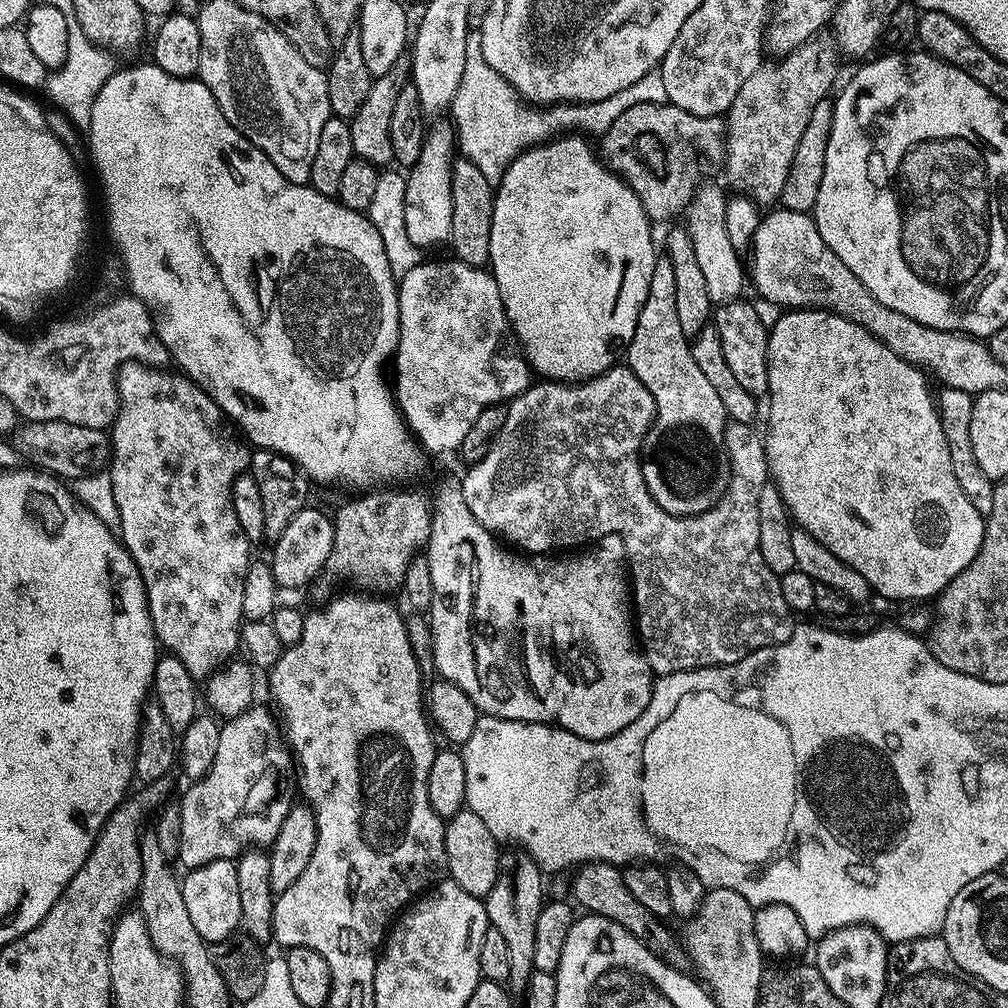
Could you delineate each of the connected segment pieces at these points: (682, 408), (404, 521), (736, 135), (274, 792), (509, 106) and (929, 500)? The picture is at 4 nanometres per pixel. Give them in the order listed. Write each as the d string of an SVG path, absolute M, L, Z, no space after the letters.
M667 258L657 259L654 274L650 274L650 290L646 290L646 302L642 302L642 310L638 314L638 326L634 330L634 338L627 346L627 367L650 390L656 407L656 417L652 419L652 427L644 436L640 447L640 469L646 482L646 490L650 490L652 500L675 516L697 516L710 510L726 494L728 483L732 477L732 463L728 461L728 451L724 445L726 417L724 407L718 394L714 394L714 386L702 374L698 362L694 362L690 337L682 334L682 326L678 323L676 305L676 285L674 270Z
M380 486L375 490L356 494L337 512L334 512L334 546L330 550L327 567L333 568L340 576L349 576L360 590L377 590L382 594L392 594L401 587L406 574L406 566L412 561L414 550L425 547L430 538L432 525L432 500L424 492L411 492L408 486Z
M813 38L807 40L806 43L798 46L793 52L787 52L785 56L779 57L776 64L765 63L754 74L750 74L750 78L746 78L746 82L742 82L742 90L738 90L738 94L734 94L734 102L728 108L726 113L726 139L724 141L724 162L723 171L728 171L728 180L733 184L733 189L739 190L743 195L748 196L758 206L772 206L780 199L782 186L786 184L786 174L790 174L790 162L794 162L794 150L798 150L798 138L802 138L802 130L806 130L806 122L810 119L810 110L814 110L814 106L818 102L822 102L828 95L828 91L832 88L832 83L836 80L836 56L838 57L838 49L831 39L820 40L821 38Z
M253 706L240 716L225 719L220 725L214 764L203 778L187 785L189 788L185 790L184 797L179 797L182 834L178 860L185 864L185 869L206 866L215 860L232 860L249 846L271 846L282 828L282 822L294 803L294 780L288 777L288 771L294 768L294 756L286 747L277 717L269 712Z
M472 34L466 42L466 66L462 69L462 82L458 82L458 94L454 94L452 99L450 123L456 133L459 155L474 162L474 166L478 166L478 170L482 170L495 186L507 170L508 162L527 148L534 148L561 134L587 134L600 138L610 130L610 126L614 126L614 122L618 122L620 115L630 110L630 106L667 103L666 86L657 70L642 74L638 82L626 86L626 90L618 90L618 94L610 94L610 98L547 106L529 104L517 96L510 82L506 82L498 70L493 70L486 58L482 58L479 35Z
M797 308L780 315L784 316L771 321L768 333L768 432L764 436L764 449L771 483L778 486L789 517L818 542L822 542L830 554L846 562L846 566L858 570L877 597L880 595L888 600L909 602L931 601L954 577L962 574L970 562L974 562L982 546L985 517L974 510L974 506L970 506L966 494L962 494L962 486L958 486L958 478L954 478L954 470L950 470L950 450L946 450L946 434L942 434L940 409L934 392L928 389L929 377L916 365L894 354L894 350L874 338L870 330L842 318L836 312Z

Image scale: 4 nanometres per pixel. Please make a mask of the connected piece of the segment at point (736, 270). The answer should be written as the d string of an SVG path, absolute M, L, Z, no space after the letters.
M714 185L705 188L697 187L686 209L686 227L690 234L690 242L694 244L694 255L698 258L698 266L702 269L706 290L710 293L713 305L728 304L732 300L741 299L740 292L746 288L746 268L740 265L741 253L730 246L730 234L726 234L726 192Z

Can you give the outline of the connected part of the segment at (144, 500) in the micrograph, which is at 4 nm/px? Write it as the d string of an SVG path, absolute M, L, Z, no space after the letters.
M128 361L121 366L117 376L120 406L116 421L112 423L110 429L112 459L106 473L110 482L113 483L114 500L117 502L118 514L121 515L121 530L118 536L128 553L134 558L140 571L148 599L152 629L156 631L156 639L163 647L164 644L168 647L165 649L171 655L180 659L182 666L186 666L186 670L190 670L190 674L197 682L204 682L216 671L221 661L231 657L233 655L231 652L235 648L239 649L242 644L242 621L244 620L242 586L250 563L250 555L248 556L250 542L246 538L242 526L238 526L238 514L234 514L232 487L239 476L243 476L249 471L250 448L220 407L195 384L195 381L189 380L183 374L176 372L172 374L168 371L151 368L147 364L140 364L136 361Z

